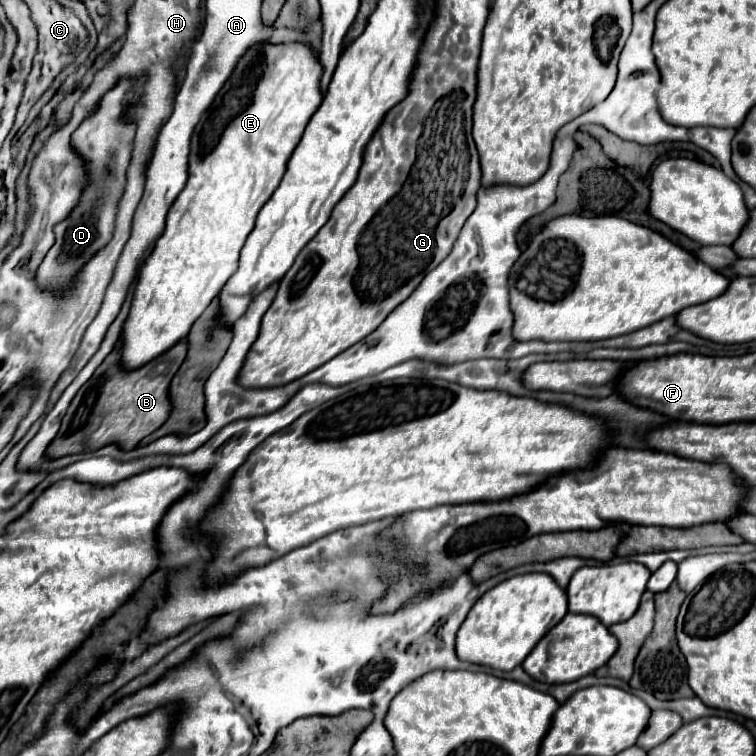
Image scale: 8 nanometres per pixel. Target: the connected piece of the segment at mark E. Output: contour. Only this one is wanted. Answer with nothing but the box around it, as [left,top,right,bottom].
[122,41,322,369]

